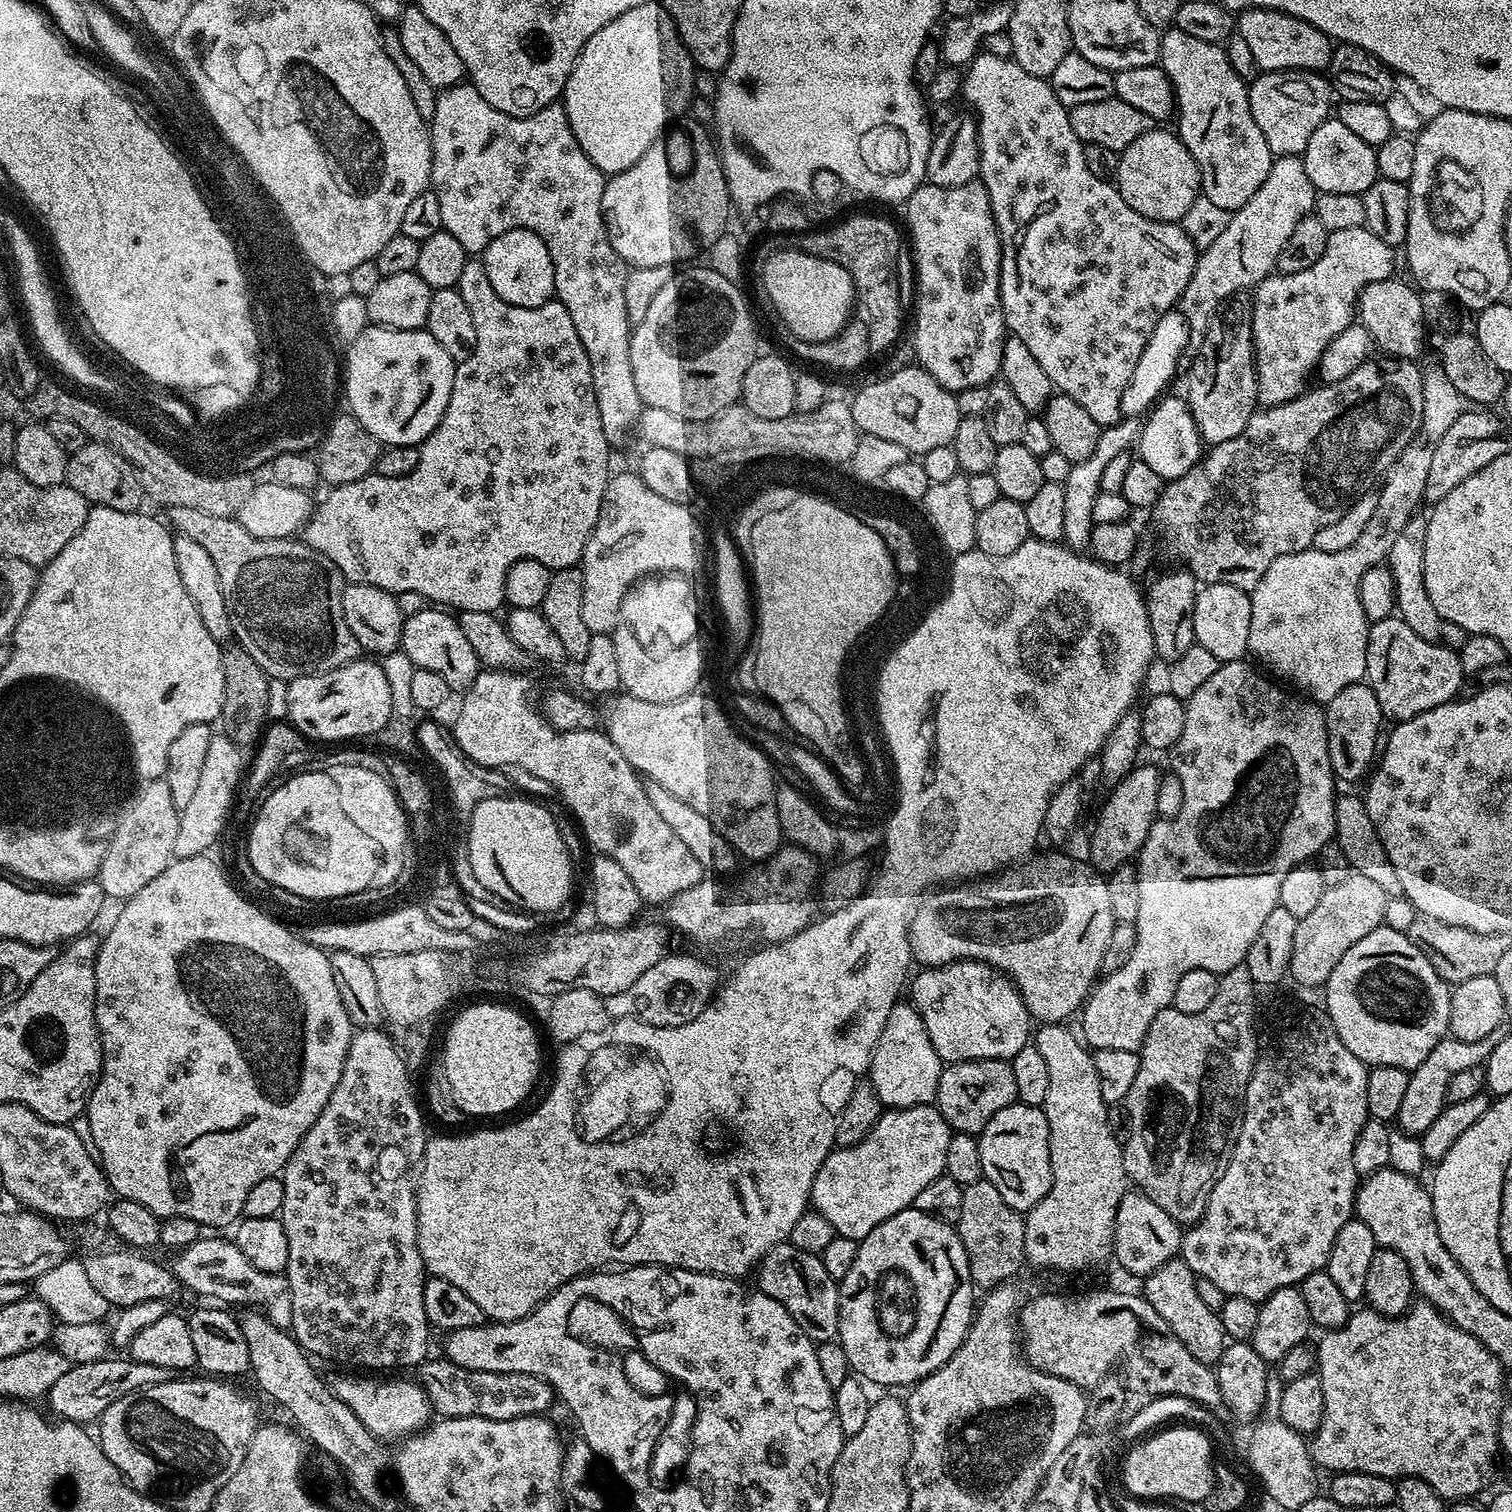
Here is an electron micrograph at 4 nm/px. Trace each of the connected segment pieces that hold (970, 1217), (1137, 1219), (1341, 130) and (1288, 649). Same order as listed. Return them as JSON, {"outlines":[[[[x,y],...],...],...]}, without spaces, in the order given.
{"outlines":[[[[981,1178],[974,1181],[973,1184],[965,1184],[963,1185],[963,1190],[962,1210],[954,1222],[954,1227],[968,1255],[968,1265],[970,1266],[973,1285],[975,1285],[977,1289],[984,1288],[983,1290],[991,1290],[999,1284],[1011,1281],[1013,1279],[1012,1275],[1014,1275],[1020,1267],[1025,1267],[1025,1217],[1021,1215],[1021,1213],[1014,1211],[1006,1202],[1006,1198],[1002,1198],[1002,1194],[998,1194],[998,1190],[986,1179]]],[[[1128,1190],[1120,1198],[1116,1211],[1114,1234],[1112,1235],[1112,1250],[1114,1260],[1117,1260],[1132,1276],[1143,1278],[1149,1276],[1158,1266],[1177,1259],[1180,1256],[1180,1241],[1182,1239],[1181,1225],[1175,1218],[1166,1214],[1158,1202],[1140,1190]]],[[[1329,118],[1310,134],[1303,154],[1306,178],[1315,186],[1317,193],[1334,195],[1362,194],[1378,178],[1376,171],[1376,149],[1358,138],[1338,118]]],[[[1438,366],[1425,371],[1422,375],[1422,422],[1414,438],[1404,449],[1400,457],[1393,462],[1388,471],[1383,473],[1380,492],[1376,496],[1374,514],[1370,514],[1370,522],[1366,522],[1366,530],[1358,534],[1358,542],[1354,546],[1346,546],[1346,550],[1337,552],[1317,552],[1315,550],[1294,550],[1275,562],[1270,562],[1270,570],[1262,574],[1262,582],[1250,593],[1250,642],[1251,655],[1265,660],[1276,672],[1281,672],[1288,680],[1293,680],[1301,693],[1307,694],[1313,701],[1327,702],[1351,684],[1359,684],[1366,676],[1366,650],[1368,649],[1368,630],[1370,621],[1358,602],[1358,582],[1362,582],[1362,574],[1370,570],[1370,566],[1384,564],[1388,559],[1390,546],[1394,546],[1394,538],[1402,532],[1402,526],[1414,515],[1416,506],[1424,497],[1426,478],[1430,475],[1430,462],[1434,458],[1434,450],[1438,450],[1438,442],[1442,442],[1442,434],[1454,426],[1454,421],[1466,410],[1463,396],[1454,390],[1446,374]]]]}

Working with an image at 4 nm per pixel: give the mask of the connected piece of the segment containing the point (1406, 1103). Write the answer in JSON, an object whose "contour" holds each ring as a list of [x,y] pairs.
{"contour":[[[1507,1023],[1499,1024],[1479,1042],[1462,1042],[1451,1038],[1440,1040],[1438,1046],[1434,1046],[1434,1050],[1430,1050],[1430,1054],[1426,1054],[1426,1062],[1411,1069],[1402,1106],[1399,1107],[1394,1119],[1399,1131],[1412,1137],[1420,1137],[1434,1123],[1434,1118],[1438,1118],[1438,1114],[1442,1114],[1446,1103],[1446,1086],[1450,1086],[1450,1078],[1454,1078],[1454,1074],[1460,1073],[1461,1070],[1467,1070],[1469,1066],[1483,1064],[1489,1054],[1494,1051],[1494,1046],[1498,1046],[1498,1042],[1502,1042],[1502,1038],[1506,1038],[1510,1034],[1508,1027]]]}

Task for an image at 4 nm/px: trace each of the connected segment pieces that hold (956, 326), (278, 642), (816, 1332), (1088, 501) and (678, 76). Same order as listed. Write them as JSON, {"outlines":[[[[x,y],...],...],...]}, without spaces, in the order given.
{"outlines":[[[[927,182],[914,190],[914,194],[906,202],[908,208],[908,232],[912,235],[912,252],[916,255],[916,284],[920,293],[916,296],[916,329],[912,332],[912,340],[916,343],[916,356],[919,367],[924,368],[942,387],[953,394],[960,393],[970,387],[985,387],[991,385],[1000,376],[1002,350],[1006,339],[1004,327],[1004,311],[1000,301],[1000,232],[996,229],[998,218],[992,213],[992,197],[989,189],[979,182],[966,186],[943,188]]],[[[180,505],[173,507],[170,514],[171,527],[177,533],[194,538],[200,548],[214,558],[225,602],[228,603],[231,635],[235,643],[258,662],[269,678],[290,681],[299,676],[322,674],[338,670],[361,655],[360,643],[354,634],[350,634],[350,626],[346,626],[346,618],[342,614],[345,578],[338,566],[326,558],[326,554],[314,550],[300,538],[256,538],[250,534],[250,530],[246,530],[246,526],[240,524],[239,519],[231,516],[215,517],[214,514]]],[[[781,1242],[773,1246],[762,1259],[755,1269],[755,1283],[761,1292],[765,1292],[774,1302],[786,1306],[790,1318],[798,1322],[802,1334],[806,1334],[813,1342],[835,1341],[840,1330],[840,1285],[830,1274],[826,1274],[826,1266],[822,1266],[819,1255],[806,1250],[798,1250],[790,1242]]],[[[1121,420],[1117,424],[1107,425],[1100,433],[1098,446],[1088,459],[1077,461],[1063,483],[1064,492],[1064,522],[1063,541],[1072,550],[1085,549],[1090,542],[1093,522],[1094,501],[1100,493],[1102,472],[1107,464],[1122,452],[1128,452],[1139,441],[1143,423],[1138,420]]],[[[646,2],[642,6],[634,6],[634,10],[626,10],[626,14],[618,14],[618,18],[614,18],[614,22],[606,22],[606,26],[602,26],[602,30],[598,30],[598,34],[590,37],[584,49],[580,51],[580,56],[572,67],[572,73],[568,76],[562,93],[562,103],[566,110],[566,118],[570,122],[570,130],[574,130],[574,138],[578,138],[578,146],[582,146],[586,158],[590,158],[590,162],[594,162],[594,166],[598,166],[598,170],[605,174],[615,174],[634,166],[634,162],[638,162],[638,158],[642,158],[642,154],[646,154],[646,150],[650,150],[650,146],[665,135],[666,129],[672,124],[671,120],[675,116],[685,115],[686,109],[694,97],[693,73],[692,56],[684,49],[680,35],[676,33],[676,23],[670,18],[663,3]]]]}

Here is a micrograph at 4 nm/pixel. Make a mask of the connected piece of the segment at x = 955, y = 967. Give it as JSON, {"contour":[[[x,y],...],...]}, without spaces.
{"contour":[[[956,960],[953,964],[943,964],[940,968],[925,967],[920,970],[920,973],[913,975],[910,980],[910,988],[912,984],[911,1003],[914,1005],[917,1012],[919,1012],[922,1022],[926,1026],[926,1034],[930,1038],[930,1042],[934,1046],[934,1050],[939,1054],[941,1061],[948,1064],[956,1064],[959,1060],[1007,1060],[1011,1061],[1013,1056],[1018,1054],[1018,1050],[1029,1047],[1030,1044],[1030,1028],[1028,1032],[1028,1024],[1030,1025],[1030,1017],[1024,1000],[1020,996],[1016,985],[1004,975],[1003,972],[992,968],[988,964],[983,964],[977,960]]]}

